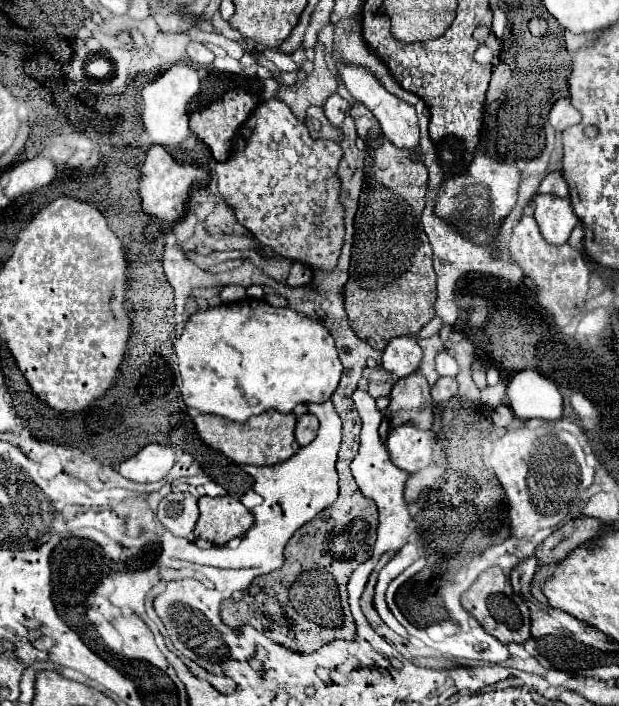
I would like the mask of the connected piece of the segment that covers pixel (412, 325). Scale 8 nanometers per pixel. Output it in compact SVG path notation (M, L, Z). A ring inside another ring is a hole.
M356 103L350 109L358 137L366 143L364 183L354 217L354 247L350 259L350 279L344 287L346 313L358 339L368 341L376 351L398 335L416 335L432 317L436 303L436 273L432 269L432 249L422 229L422 209L416 205L420 185L428 181L422 161L410 161L406 149L396 149L386 141L372 113Z

